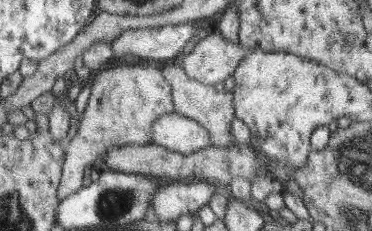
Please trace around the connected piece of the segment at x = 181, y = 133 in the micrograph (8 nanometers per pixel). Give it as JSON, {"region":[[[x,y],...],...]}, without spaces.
{"region":[[[167,113],[151,126],[150,144],[171,152],[193,154],[210,146],[210,133],[193,118]]]}

